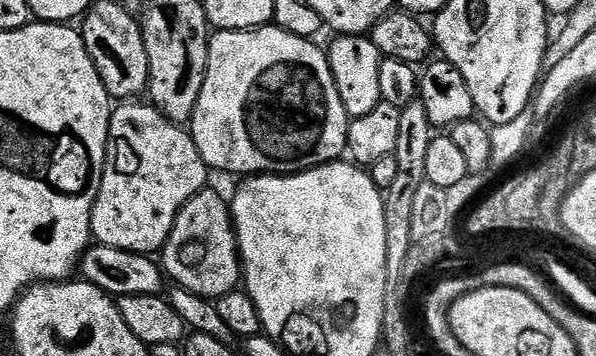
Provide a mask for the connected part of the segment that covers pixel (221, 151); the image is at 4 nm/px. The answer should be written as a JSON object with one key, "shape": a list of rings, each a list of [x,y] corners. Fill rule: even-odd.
{"shape":[[[277,26],[253,28],[243,32],[215,31],[211,35],[204,86],[200,90],[200,98],[196,102],[192,121],[192,135],[207,169],[214,171],[215,168],[218,172],[239,172],[239,177],[242,178],[249,178],[255,174],[293,174],[321,164],[333,164],[341,157],[338,155],[343,155],[346,152],[346,139],[351,119],[344,110],[344,102],[340,102],[340,94],[336,94],[336,82],[332,78],[332,70],[328,66],[326,53],[321,47],[318,49],[314,43],[313,39],[288,34],[288,30]]]}

